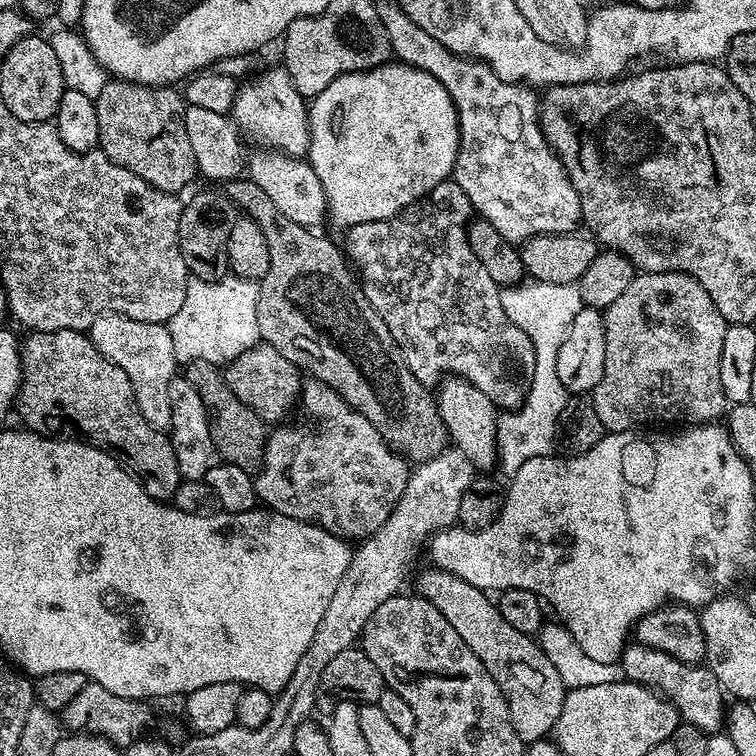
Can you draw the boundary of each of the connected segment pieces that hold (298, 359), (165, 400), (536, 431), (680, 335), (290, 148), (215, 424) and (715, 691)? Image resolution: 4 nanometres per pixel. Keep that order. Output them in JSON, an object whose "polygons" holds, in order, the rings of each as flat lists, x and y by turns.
{"polygons":[[[250,179,229,180,222,192,259,226,270,250,270,270,259,285,256,303,260,340,294,362,301,373,340,393,405,460,433,460,449,447,448,427,436,409,433,393,410,374,386,322,354,282,345,253,326,237,316,236,320,234,313,229,290,222]],[[106,311,94,318,86,335,106,359,114,362,114,366,118,366,118,370,130,378,138,410,142,410,142,418,146,418,152,428,170,429,170,382,178,374,178,361,170,330,162,324,138,322,123,316,121,312]],[[531,278,501,287,500,301,502,310,506,310,506,318,510,318,510,322,514,322,514,326,518,326,530,338,535,356,534,378,531,379,531,388,525,402,517,409,505,411,497,417,498,466,505,471,505,475,511,476,522,463,528,462,530,458,549,456,553,453,553,446,556,446,561,412,570,399,569,393,559,381,558,352,584,303,576,284,542,282]],[[640,272,626,286,626,291,608,308,603,309,604,329,606,330,606,366,602,370,602,382,591,392,590,399,594,410,598,410,598,418,602,418,605,433,631,432,641,426,668,426,664,424,680,424,676,426,695,426,719,421,729,407,726,394,722,394,722,378,718,374,718,365,722,363,722,342,724,341,728,323,718,314,718,306,714,306,714,298,702,290,702,286,693,276,681,272]],[[282,66,265,67,237,87,230,119,245,137,257,140,268,150,285,152,287,156,307,157,310,142,308,104,290,82,290,74]],[[190,360,183,365,182,375,194,390,198,390,198,398,202,398,202,406,206,406,206,414,210,422,210,438,214,438,216,453,221,461,234,466,242,466,242,470,257,473,260,463,264,461,264,442,266,439,266,425,250,406,246,406,224,384,224,373,219,367,210,362]],[[629,642,625,644,624,652,620,655,618,668,624,671,621,672,623,679,633,680,635,684,646,684,649,688,659,692,664,699,669,700,679,710,680,719,685,725,693,724,694,727,701,728,704,734,716,734,721,731,726,720,726,693,721,688,718,678,706,666,678,662,678,658,657,648,651,648,648,644]]]}

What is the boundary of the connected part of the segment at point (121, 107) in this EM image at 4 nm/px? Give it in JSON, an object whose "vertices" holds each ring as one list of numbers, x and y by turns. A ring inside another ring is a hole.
{"vertices":[[115,78,107,82,109,84,102,85,100,93,95,93,94,96,98,110,99,151,104,152,106,158,110,158,110,162,130,170,130,174,138,174,142,182,163,192,180,194,180,191,198,176,194,162,194,149,190,147,190,137,186,134,186,122,184,121,186,105,183,95,172,86,155,88]]}

